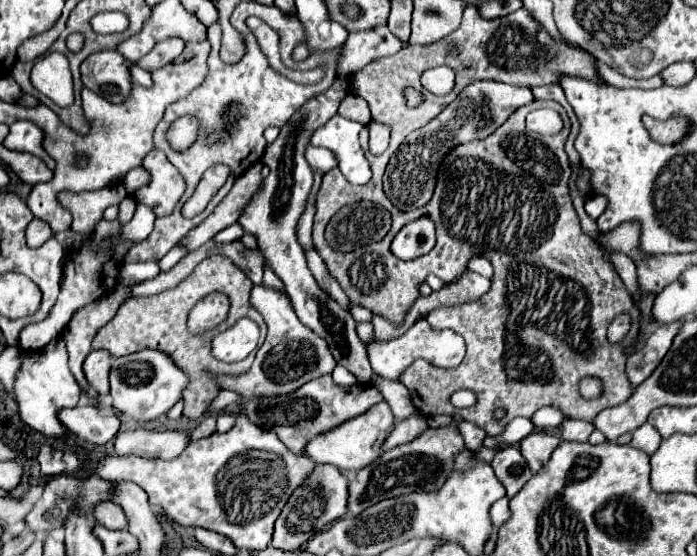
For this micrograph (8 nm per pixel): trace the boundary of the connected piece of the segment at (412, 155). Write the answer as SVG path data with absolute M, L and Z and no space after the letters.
M475 81L471 85L467 85L455 101L451 101L435 119L431 119L425 127L421 129L415 129L413 133L409 133L405 137L405 141L399 145L399 149L391 155L389 159L389 165L385 169L385 175L383 175L383 191L385 195L391 199L391 203L401 209L401 211L413 211L413 209L419 209L423 207L431 195L433 195L433 189L435 189L435 179L437 179L437 169L441 165L441 161L445 159L445 155L461 145L461 143L469 143L469 141L479 141L483 137L489 137L497 127L501 127L507 117L517 111L519 107L527 105L533 101L533 95L535 99L555 99L559 101L571 123L573 123L573 129L571 129L571 139L569 143L565 145L565 151L569 155L569 161L571 161L571 169L573 169L573 177L571 177L571 197L573 197L573 205L577 209L577 215L581 219L581 227L585 227L585 233L589 233L595 241L599 239L599 227L597 223L585 213L583 209L583 199L579 199L577 195L577 189L575 189L575 177L577 177L577 171L579 171L579 153L575 151L573 147L573 139L577 137L579 133L579 121L575 117L575 111L571 109L571 105L567 103L565 99L565 93L557 87L557 85L547 85L547 87L533 87L533 93L531 89L527 87L515 87L515 85L507 85L507 83L497 83L497 81Z

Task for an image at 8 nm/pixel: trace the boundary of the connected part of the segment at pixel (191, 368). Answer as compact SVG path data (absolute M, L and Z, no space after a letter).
M213 255L203 259L195 271L183 279L177 287L167 289L163 293L157 295L149 295L149 297L131 297L127 299L121 309L117 311L117 317L113 317L113 321L109 321L109 325L101 327L99 333L92 341L92 349L109 349L111 357L123 357L129 355L133 351L141 351L141 349L161 349L165 353L169 353L175 361L179 361L181 369L185 369L185 373L189 373L189 385L183 393L183 415L187 419L201 419L209 405L213 403L213 399L219 393L219 385L217 385L217 375L241 375L247 373L255 353L251 353L247 359L243 359L241 363L221 363L211 355L211 339L217 331L221 331L223 327L219 325L213 331L205 331L201 335L193 335L187 329L187 315L193 309L193 305L197 301L201 301L203 297L207 297L209 293L225 293L229 297L229 317L225 319L225 325L229 327L233 321L237 321L237 317L251 317L253 321L257 321L257 325L261 327L261 337L265 337L265 323L263 317L251 307L249 303L249 291L253 289L253 283L247 279L247 275L229 259L223 255Z

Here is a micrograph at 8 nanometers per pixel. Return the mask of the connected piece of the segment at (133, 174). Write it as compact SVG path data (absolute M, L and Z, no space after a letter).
M135 167L125 175L125 189L127 193L135 193L137 189L141 189L143 185L149 183L149 171L145 167Z

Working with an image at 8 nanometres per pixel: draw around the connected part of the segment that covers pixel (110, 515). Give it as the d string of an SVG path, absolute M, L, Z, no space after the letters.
M103 501L101 505L95 507L93 517L97 517L97 521L101 525L105 525L107 529L125 529L127 527L127 517L121 509L121 505L113 503L113 501Z

